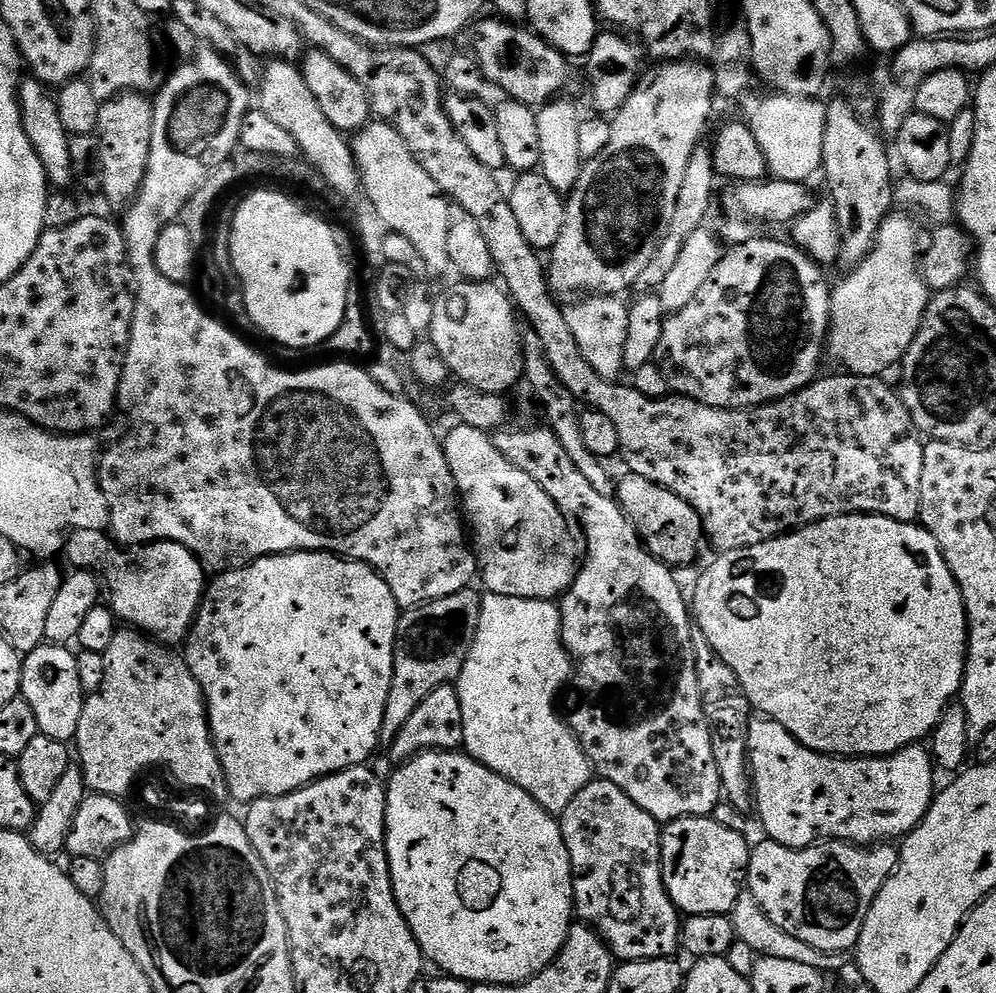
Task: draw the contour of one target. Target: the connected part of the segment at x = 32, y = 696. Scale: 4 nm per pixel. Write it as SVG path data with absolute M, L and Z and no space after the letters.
M45 642L27 653L20 666L20 695L30 702L34 718L38 718L40 735L65 742L75 741L86 699L78 679L77 653L71 650L68 646Z

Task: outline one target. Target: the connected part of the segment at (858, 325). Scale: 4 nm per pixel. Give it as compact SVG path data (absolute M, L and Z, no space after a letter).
M889 214L882 222L876 235L876 243L868 256L847 273L848 277L840 285L831 289L832 319L826 341L827 351L836 360L845 364L847 371L853 376L880 376L887 368L901 363L910 350L910 342L920 329L920 323L928 309L930 293L920 277L918 257L922 251L922 232L908 214L896 216Z

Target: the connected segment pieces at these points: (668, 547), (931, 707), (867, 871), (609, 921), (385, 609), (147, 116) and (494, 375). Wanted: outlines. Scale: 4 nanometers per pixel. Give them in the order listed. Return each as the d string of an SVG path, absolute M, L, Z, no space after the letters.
M632 473L624 475L616 484L616 500L624 516L640 535L643 546L652 556L671 568L690 563L696 556L696 544L701 537L701 529L696 513L682 498L672 491Z
M835 516L834 518L820 520L817 524L808 524L805 528L797 528L796 531L788 532L785 536L775 536L774 539L762 542L758 546L719 553L715 558L717 560L701 574L700 581L696 584L696 593L693 596L691 593L690 596L690 608L694 613L695 627L708 639L708 645L720 655L722 662L726 662L726 666L730 666L730 670L734 670L734 674L740 683L740 691L747 698L753 709L761 717L770 718L774 722L778 722L778 726L785 728L802 746L806 746L815 752L821 752L823 756L835 756L837 758L889 756L898 750L909 748L911 744L927 741L949 704L959 697L960 687L964 681L964 667L968 661L968 615L962 602L962 590L958 586L954 574L950 574L950 566L946 566L946 558L942 554L938 542L919 523L903 524L885 516Z
M767 838L761 841L761 844L753 843L748 854L746 892L758 902L762 914L766 914L778 930L790 934L790 938L798 942L806 942L806 946L814 946L814 950L851 953L862 934L874 898L878 898L882 886L896 868L897 849L888 842L861 846L849 844L847 840L826 840L808 848L787 848Z
M599 778L589 780L586 787L578 790L574 802L570 802L570 806L566 806L566 810L559 813L558 819L560 829L562 830L562 838L566 842L566 850L570 854L570 866L572 867L572 906L575 915L583 923L587 924L589 928L593 928L599 934L601 940L607 946L608 951L612 953L617 961L667 960L675 957L677 955L676 952L680 948L682 916L681 913L676 911L674 902L668 897L664 889L664 879L662 878L662 870L660 869L661 821L655 820L650 814L646 814L646 810L642 810L642 806L634 806L634 802L630 802L630 798L626 798L626 794L622 794L622 790L618 790L618 786L614 786L614 782Z
M284 552L281 556L263 556L253 564L244 564L211 577L183 645L182 655L198 686L204 691L204 702L208 705L208 727L212 730L229 797L232 795L234 799L241 800L241 805L247 806L254 800L285 796L305 788L331 772L359 768L369 763L372 751L381 747L382 714L386 710L386 698L390 694L394 674L394 638L401 611L400 603L394 594L390 594L390 586L386 586L386 582L370 565L361 560L345 560L334 552Z
M125 94L101 103L96 132L100 142L100 192L114 207L123 209L131 204L142 186L146 166L150 158L150 134L154 130L152 100L144 94Z
M456 282L437 298L428 332L432 345L442 354L442 362L446 362L449 373L459 383L468 384L477 392L497 394L508 394L516 383L521 383L524 375L522 328L507 291L499 283Z

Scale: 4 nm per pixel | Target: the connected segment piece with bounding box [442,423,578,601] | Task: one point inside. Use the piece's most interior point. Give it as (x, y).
(524, 549)

